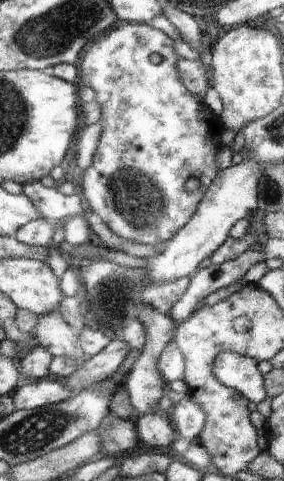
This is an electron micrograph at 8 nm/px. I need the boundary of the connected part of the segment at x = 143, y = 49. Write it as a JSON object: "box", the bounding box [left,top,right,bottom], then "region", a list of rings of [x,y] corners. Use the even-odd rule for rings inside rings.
{"box":[78,22,225,245],"region":[[[120,22],[117,26],[111,28],[107,33],[96,39],[89,45],[85,57],[79,60],[79,86],[91,87],[96,91],[96,101],[101,104],[103,131],[101,131],[101,139],[97,152],[93,157],[93,161],[85,172],[78,172],[78,186],[80,195],[84,200],[84,204],[101,218],[103,223],[109,227],[118,237],[129,242],[141,245],[165,245],[173,238],[173,235],[193,217],[195,209],[199,206],[205,191],[210,188],[213,179],[216,179],[218,173],[217,155],[223,148],[221,136],[225,131],[223,123],[219,116],[214,115],[209,107],[197,97],[193,96],[181,83],[179,73],[177,73],[178,55],[173,47],[174,39],[170,34],[166,34],[163,30],[149,27],[148,25],[135,24],[134,22]],[[157,55],[159,61],[153,61],[151,57]],[[189,178],[196,178],[201,185],[197,191],[188,193],[185,191],[185,182]]]}

